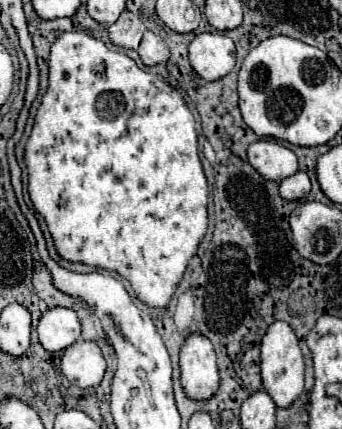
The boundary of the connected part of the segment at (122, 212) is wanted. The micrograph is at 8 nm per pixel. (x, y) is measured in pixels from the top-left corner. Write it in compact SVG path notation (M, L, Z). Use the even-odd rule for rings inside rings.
M65 32L57 38L51 46L49 56L49 90L41 100L41 106L35 116L35 124L31 136L25 146L25 164L29 172L29 196L35 210L45 218L49 232L55 240L55 248L61 258L69 262L83 262L89 266L99 266L103 270L111 270L121 274L125 280L131 282L139 300L147 306L163 308L171 300L179 280L185 274L187 262L197 252L201 238L207 232L207 178L201 168L199 152L197 152L197 132L195 132L195 118L187 108L183 96L165 82L159 74L143 72L137 64L115 50L109 50L101 40L85 32Z

